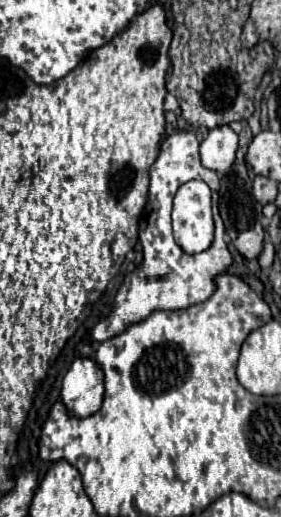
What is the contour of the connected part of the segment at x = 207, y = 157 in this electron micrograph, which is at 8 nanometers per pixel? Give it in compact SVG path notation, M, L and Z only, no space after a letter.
M229 125L215 127L201 143L201 165L217 173L229 173L235 163L237 133Z

